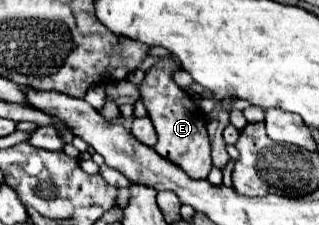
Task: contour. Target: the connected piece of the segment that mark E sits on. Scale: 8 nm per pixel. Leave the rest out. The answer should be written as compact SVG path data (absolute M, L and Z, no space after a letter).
M164 56L160 58L148 72L144 82L140 84L140 100L144 102L148 116L158 132L158 142L154 146L156 152L160 152L162 158L170 160L178 168L182 168L190 178L204 180L208 172L212 170L210 162L210 142L208 142L208 132L206 132L206 114L200 110L198 102L184 92L176 82L174 82L174 72L180 70L178 62Z

